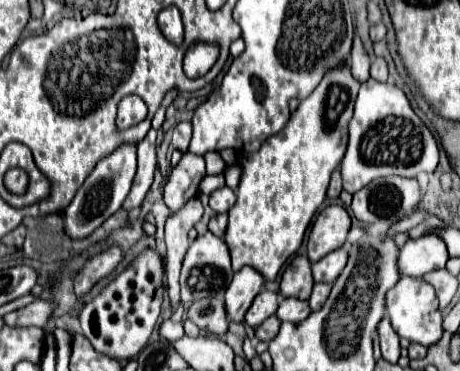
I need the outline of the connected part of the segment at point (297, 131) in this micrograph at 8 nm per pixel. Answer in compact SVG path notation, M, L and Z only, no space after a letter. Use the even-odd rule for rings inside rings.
M348 58L346 62L342 62L340 66L324 74L318 88L298 104L288 124L276 136L270 136L258 152L248 154L240 162L242 178L240 178L240 186L236 192L238 200L234 208L230 208L228 212L230 220L228 220L228 230L224 236L230 248L230 254L232 254L234 272L248 264L256 268L266 280L274 280L282 264L288 260L288 256L292 256L300 248L312 216L316 214L316 210L326 198L330 174L338 168L338 164L342 162L346 154L346 146L348 146L348 126L346 124L352 116L358 88L360 88L360 82L352 76L350 58Z

